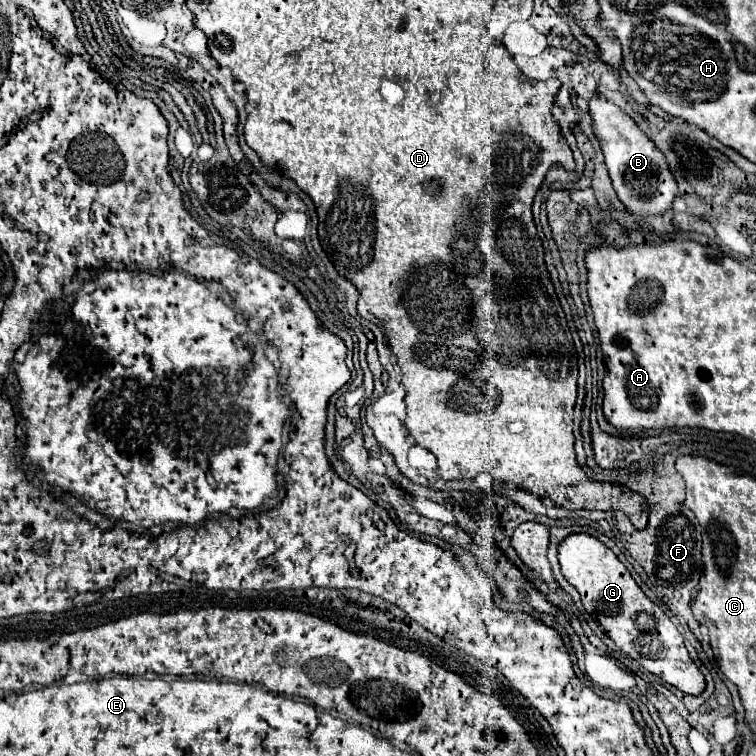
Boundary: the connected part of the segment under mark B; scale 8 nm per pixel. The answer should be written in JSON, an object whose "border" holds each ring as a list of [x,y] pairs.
{"border":[[[604,98],[590,100],[592,130],[600,142],[612,186],[618,194],[618,200],[624,204],[626,212],[636,218],[662,216],[672,208],[674,198],[678,196],[678,186],[674,176],[668,170],[664,154],[646,138],[646,134],[626,116],[618,106],[610,104]]]}

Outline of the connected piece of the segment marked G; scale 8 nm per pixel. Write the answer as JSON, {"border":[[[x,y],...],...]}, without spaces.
{"border":[[[570,534],[558,546],[558,562],[568,584],[580,592],[586,612],[600,622],[604,634],[614,640],[624,654],[638,660],[648,672],[660,676],[680,692],[692,696],[702,694],[706,682],[702,672],[688,656],[684,638],[672,620],[640,590],[626,566],[608,546],[590,534]]]}

